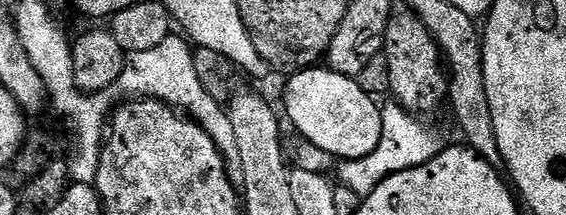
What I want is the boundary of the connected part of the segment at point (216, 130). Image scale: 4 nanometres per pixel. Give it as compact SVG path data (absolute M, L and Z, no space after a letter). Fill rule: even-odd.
M169 36L156 48L131 53L112 90L113 93L123 94L126 100L157 100L179 112L185 112L206 129L208 136L212 136L216 148L226 160L231 178L241 179L240 148L236 148L236 136L232 132L232 120L227 107L204 88L200 76L196 74L194 50L185 37Z

